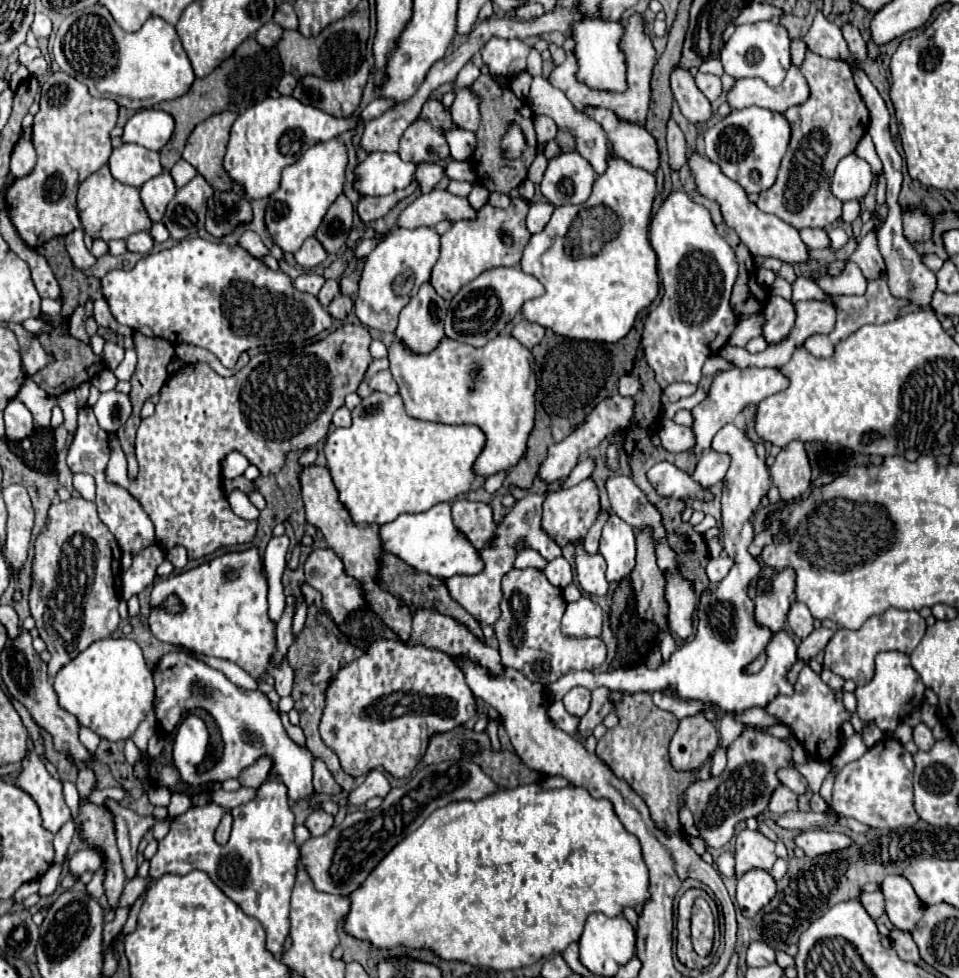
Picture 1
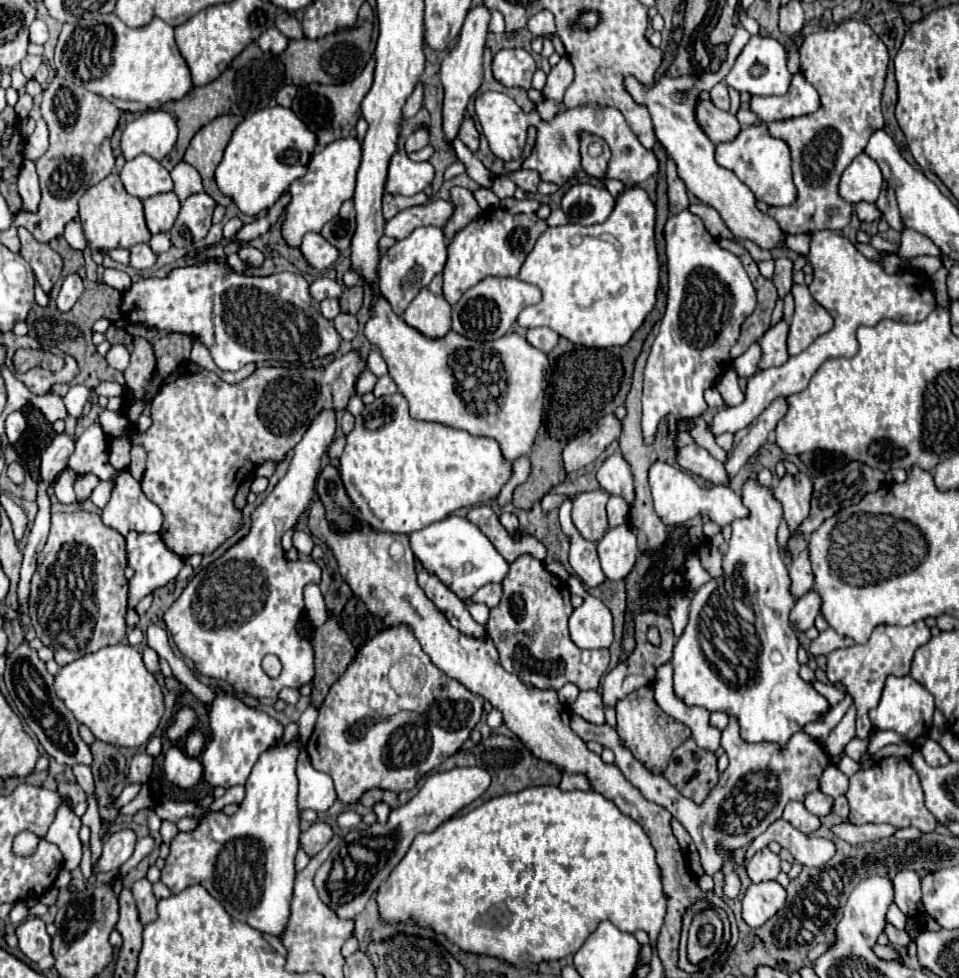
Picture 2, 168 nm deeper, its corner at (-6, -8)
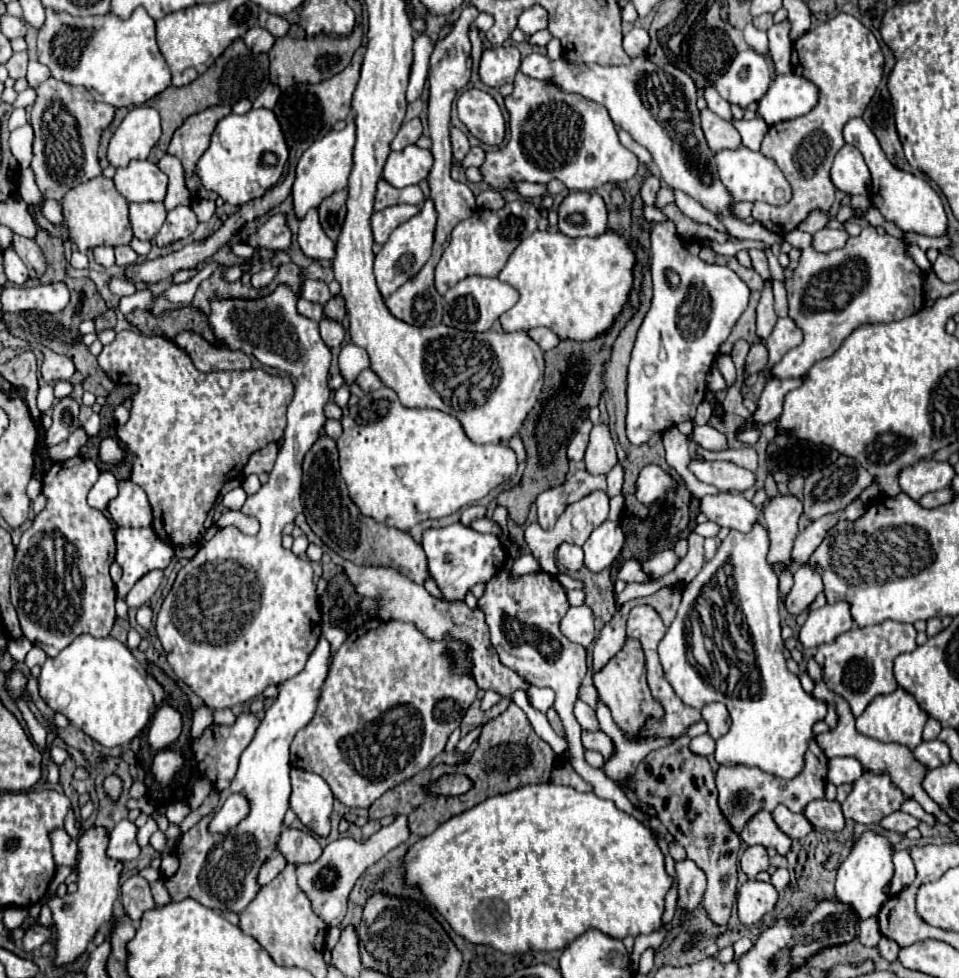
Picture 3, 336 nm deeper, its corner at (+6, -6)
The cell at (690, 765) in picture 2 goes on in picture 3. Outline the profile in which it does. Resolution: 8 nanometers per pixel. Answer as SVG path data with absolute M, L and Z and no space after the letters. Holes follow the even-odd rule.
M680 736L674 744L650 752L636 768L634 792L642 802L652 804L658 810L658 820L686 848L688 858L706 872L708 888L702 904L716 924L726 924L736 900L736 858L740 850L740 836L726 824L718 810L718 792L708 760L692 754L688 750L688 742L688 736Z

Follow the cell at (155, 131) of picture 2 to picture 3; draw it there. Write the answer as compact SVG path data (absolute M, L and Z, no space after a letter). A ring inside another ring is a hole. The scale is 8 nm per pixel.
M138 106L126 114L108 144L108 160L114 168L130 160L146 160L162 134L160 114L150 106Z

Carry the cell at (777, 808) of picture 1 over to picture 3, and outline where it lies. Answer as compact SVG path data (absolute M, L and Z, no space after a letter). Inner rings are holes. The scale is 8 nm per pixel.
M778 804L778 808L772 812L774 822L778 824L778 828L788 834L790 838L804 838L806 834L812 832L812 824L806 820L804 814L796 814L790 812L784 804Z

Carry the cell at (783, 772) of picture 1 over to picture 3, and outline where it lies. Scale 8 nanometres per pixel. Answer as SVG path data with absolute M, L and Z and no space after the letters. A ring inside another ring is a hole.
M826 798L822 800L812 800L804 812L802 812L814 828L826 828L832 832L838 832L844 828L844 816L840 810L838 802L830 802Z

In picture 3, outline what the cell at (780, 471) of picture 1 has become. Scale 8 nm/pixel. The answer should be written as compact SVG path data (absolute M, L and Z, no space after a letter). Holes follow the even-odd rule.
M780 494L764 502L762 506L764 526L770 534L768 562L778 566L778 562L790 564L792 542L798 534L798 518L802 516L802 502L794 494Z

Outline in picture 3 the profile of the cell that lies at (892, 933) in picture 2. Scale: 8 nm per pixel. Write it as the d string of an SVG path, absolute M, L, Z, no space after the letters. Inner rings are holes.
M882 936L880 944L878 944L878 950L880 950L880 954L882 954L886 960L894 962L894 960L898 958L898 950L900 950L900 946L898 946L898 944L894 944L894 940L890 940L890 938Z

